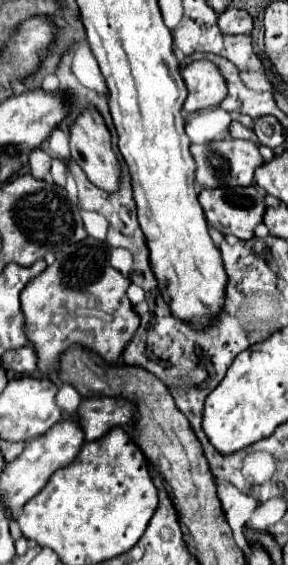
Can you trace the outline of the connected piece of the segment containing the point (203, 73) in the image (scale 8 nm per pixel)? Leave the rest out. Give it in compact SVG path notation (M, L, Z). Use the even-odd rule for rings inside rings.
M195 61L181 69L183 81L189 89L189 97L183 105L187 113L217 107L225 99L225 77L217 73L217 65L211 61Z

